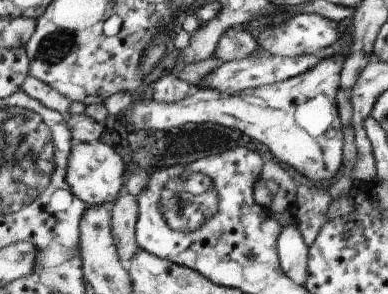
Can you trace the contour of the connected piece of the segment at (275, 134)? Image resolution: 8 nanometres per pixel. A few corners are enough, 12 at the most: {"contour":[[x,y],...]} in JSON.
{"contour":[[338,53],[234,94],[148,93],[126,121],[241,130],[321,186],[344,164]]}

